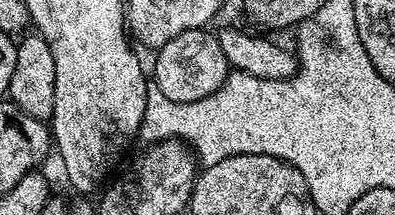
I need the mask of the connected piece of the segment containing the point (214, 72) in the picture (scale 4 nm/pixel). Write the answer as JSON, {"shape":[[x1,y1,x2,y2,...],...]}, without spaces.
{"shape":[[208,28,183,31,183,35,175,35,171,43,156,50,157,62,153,69,151,65,151,77,167,99,175,99,175,103,203,99,214,93,229,76,231,66,223,55,223,47,219,47,216,36,209,32]]}

